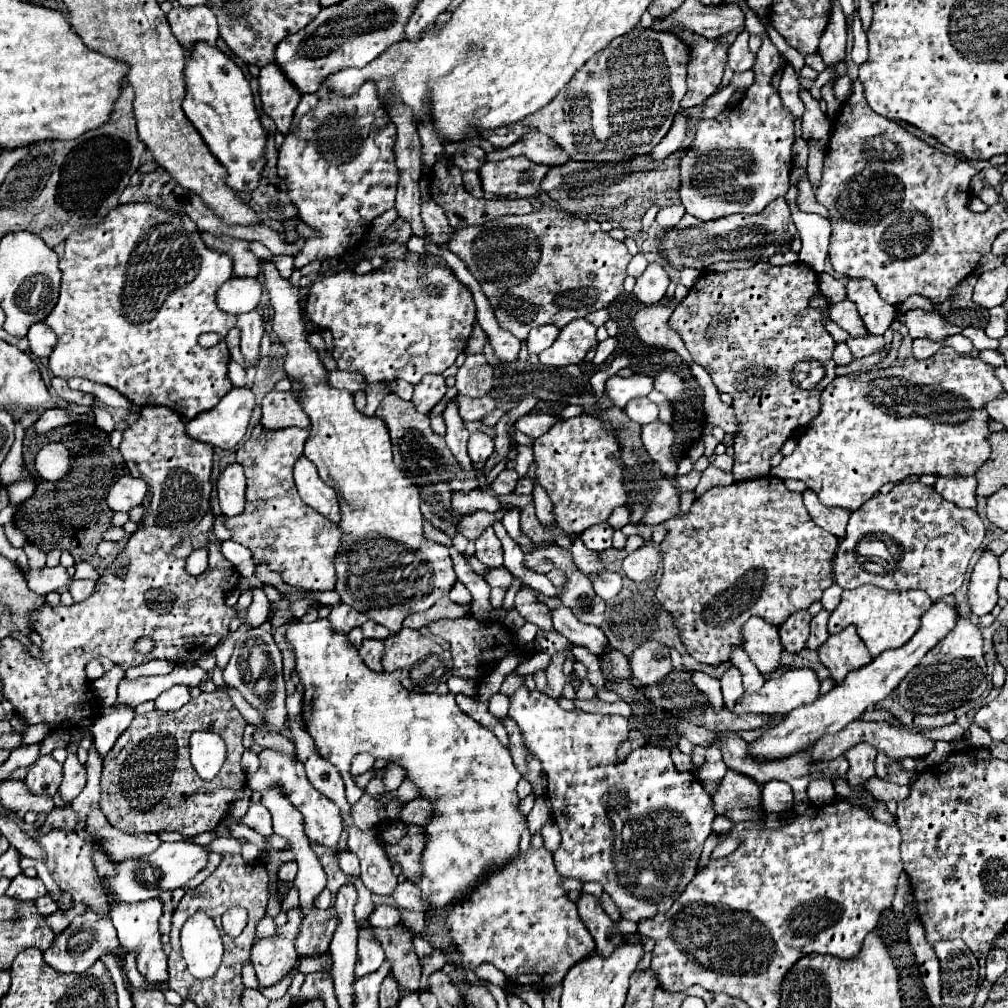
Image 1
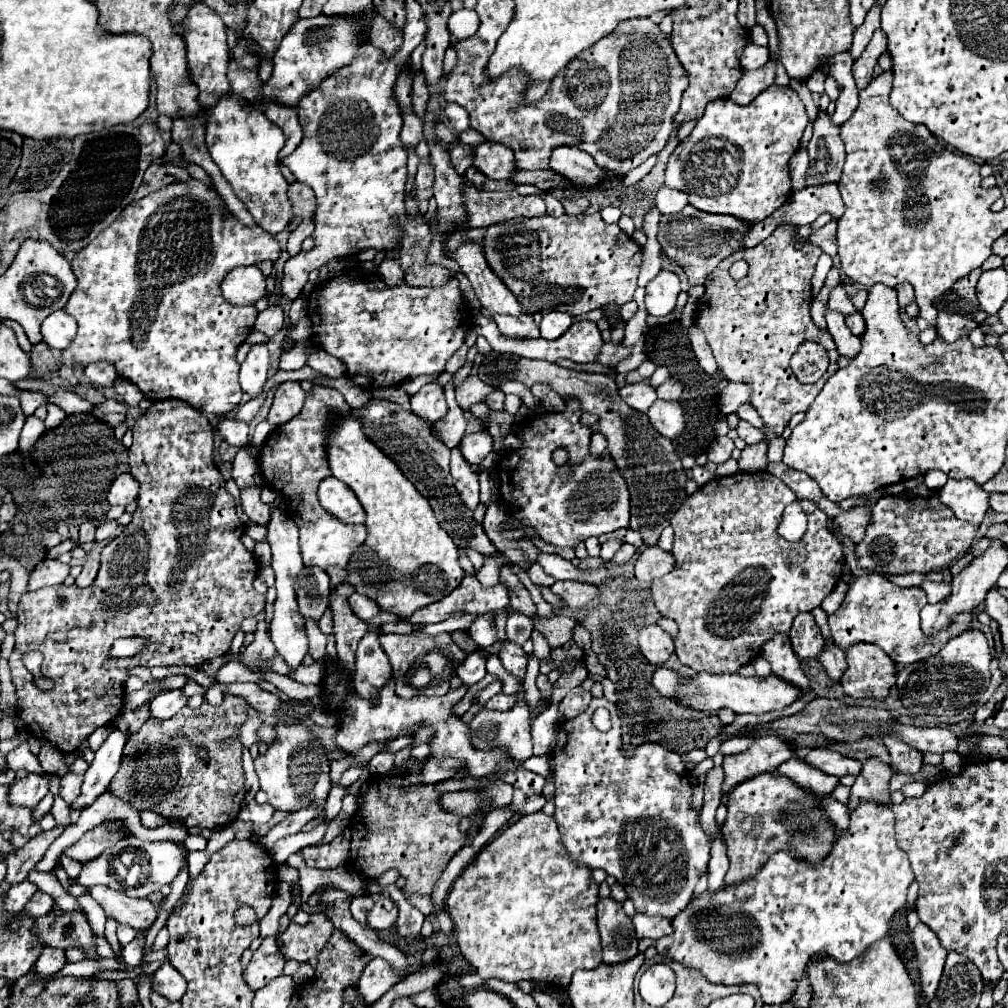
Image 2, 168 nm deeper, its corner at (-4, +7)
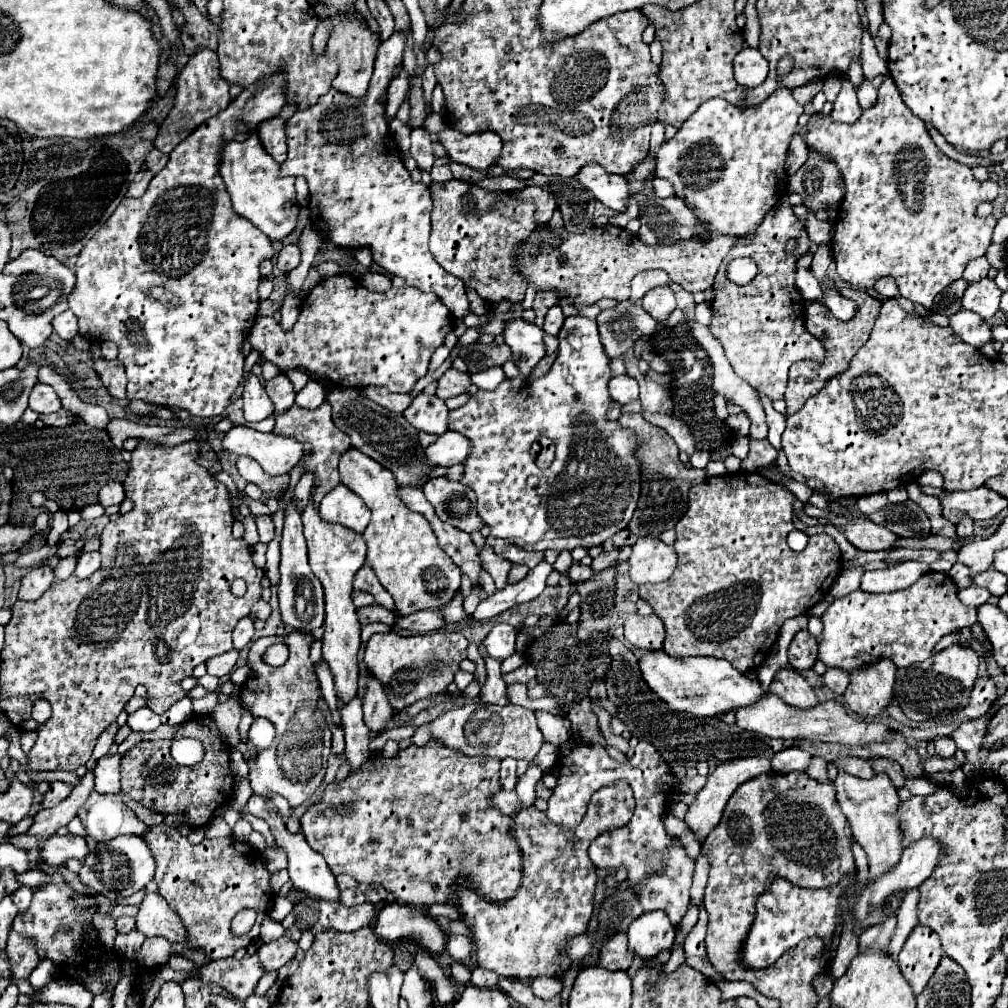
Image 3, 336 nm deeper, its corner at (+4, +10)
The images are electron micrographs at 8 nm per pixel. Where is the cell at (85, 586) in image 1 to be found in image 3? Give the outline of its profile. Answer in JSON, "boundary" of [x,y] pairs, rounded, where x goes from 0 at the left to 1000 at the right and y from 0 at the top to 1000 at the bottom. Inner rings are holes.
{"boundary":[[[82,547],[78,557],[76,557],[76,563],[74,563],[74,568],[78,574],[86,574],[88,570],[92,570],[96,564],[100,563],[100,553],[98,553],[98,547]]]}

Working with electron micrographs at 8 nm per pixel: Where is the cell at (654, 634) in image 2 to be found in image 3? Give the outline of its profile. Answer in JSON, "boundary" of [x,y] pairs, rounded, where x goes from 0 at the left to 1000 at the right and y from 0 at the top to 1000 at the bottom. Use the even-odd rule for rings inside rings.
{"boundary":[[[630,608],[620,616],[620,634],[632,644],[654,646],[660,634],[658,616],[652,610],[636,612]]]}

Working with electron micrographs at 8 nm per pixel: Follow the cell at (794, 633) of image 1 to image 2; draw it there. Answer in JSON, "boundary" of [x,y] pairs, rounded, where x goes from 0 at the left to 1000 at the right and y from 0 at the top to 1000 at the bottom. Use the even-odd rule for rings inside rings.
{"boundary":[[[803,607],[789,611],[783,633],[785,633],[789,649],[797,655],[799,653],[811,653],[816,645],[816,639],[818,639],[814,625]]]}

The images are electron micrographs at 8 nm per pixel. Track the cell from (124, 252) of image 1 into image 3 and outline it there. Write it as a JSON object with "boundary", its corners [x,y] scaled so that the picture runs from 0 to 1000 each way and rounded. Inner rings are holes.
{"boundary":[[[275,70],[269,72],[265,76],[261,76],[259,80],[251,82],[249,86],[243,86],[229,102],[223,110],[219,110],[217,114],[213,114],[211,118],[205,118],[205,122],[197,124],[195,130],[191,130],[186,138],[182,138],[168,154],[168,160],[164,164],[162,170],[158,170],[142,195],[138,197],[122,197],[120,203],[114,207],[114,211],[104,219],[104,223],[86,239],[86,243],[82,245],[82,249],[76,255],[76,281],[68,293],[68,307],[76,313],[78,316],[78,332],[82,336],[86,336],[90,342],[98,342],[104,338],[112,338],[118,344],[118,358],[124,362],[126,368],[126,396],[140,396],[152,402],[160,402],[160,404],[180,404],[184,408],[188,408],[189,412],[195,414],[215,414],[215,412],[223,412],[225,402],[229,400],[231,390],[235,388],[239,374],[241,374],[241,358],[243,354],[239,352],[239,340],[245,336],[247,326],[251,324],[253,316],[255,316],[255,307],[257,307],[257,293],[255,293],[255,281],[257,281],[257,263],[263,257],[269,257],[273,247],[269,237],[265,237],[265,233],[261,233],[255,225],[251,225],[245,217],[241,217],[239,213],[233,213],[231,205],[229,205],[229,197],[227,191],[223,189],[221,178],[217,174],[217,152],[221,142],[225,142],[227,138],[241,138],[239,134],[233,132],[233,122],[241,120],[245,122],[249,128],[253,128],[259,120],[275,116],[277,110],[281,108],[281,104],[285,102],[285,96],[281,92],[281,84],[283,84],[283,72]]]}

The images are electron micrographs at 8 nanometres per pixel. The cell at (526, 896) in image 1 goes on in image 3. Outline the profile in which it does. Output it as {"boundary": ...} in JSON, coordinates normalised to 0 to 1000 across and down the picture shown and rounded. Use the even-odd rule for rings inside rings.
{"boundary":[[[612,775],[608,779],[602,779],[600,783],[590,785],[584,797],[584,805],[578,811],[576,818],[564,824],[551,820],[551,816],[547,816],[543,809],[531,801],[511,807],[511,818],[507,822],[507,828],[511,830],[519,850],[519,874],[511,890],[503,894],[483,894],[465,876],[455,876],[449,880],[447,894],[457,904],[457,912],[465,918],[471,951],[475,959],[487,961],[493,967],[515,973],[559,967],[559,939],[563,939],[563,932],[580,926],[588,904],[588,886],[592,878],[592,868],[590,868],[590,858],[582,848],[582,842],[594,826],[618,820],[628,811],[628,803],[630,803],[630,793],[624,779]]]}

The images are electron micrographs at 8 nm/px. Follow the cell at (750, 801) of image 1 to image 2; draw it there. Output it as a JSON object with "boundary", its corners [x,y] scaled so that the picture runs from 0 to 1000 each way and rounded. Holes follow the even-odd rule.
{"boundary":[[[755,768],[753,772],[745,772],[735,776],[721,790],[721,812],[715,819],[715,827],[721,839],[723,863],[719,867],[719,879],[729,879],[743,871],[749,871],[751,865],[759,859],[761,851],[773,843],[781,843],[791,853],[801,853],[803,857],[814,857],[828,835],[828,819],[826,815],[813,804],[813,792],[789,778],[787,774],[775,768]],[[816,819],[816,827],[809,827],[809,831],[797,831],[793,835],[785,833],[783,841],[783,825],[799,827],[801,823]]]}

